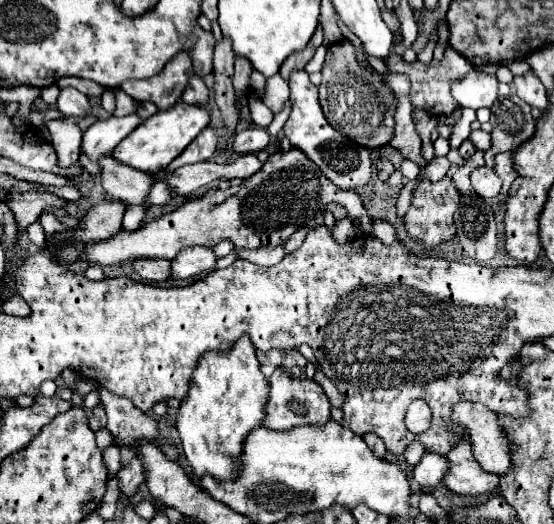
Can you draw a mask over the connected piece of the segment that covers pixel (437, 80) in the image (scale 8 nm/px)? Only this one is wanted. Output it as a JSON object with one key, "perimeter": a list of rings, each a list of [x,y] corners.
{"perimeter":[[[394,32],[392,52],[390,52],[388,60],[384,62],[386,72],[388,72],[388,74],[400,72],[400,74],[406,74],[406,76],[410,78],[410,82],[412,82],[412,88],[410,88],[410,102],[412,102],[414,108],[426,110],[426,112],[432,114],[434,118],[442,118],[442,116],[450,114],[450,112],[456,108],[456,102],[454,102],[454,98],[452,98],[452,94],[450,94],[452,82],[456,82],[458,78],[462,78],[462,76],[472,68],[472,64],[470,64],[464,56],[460,56],[456,50],[452,50],[452,48],[448,48],[448,50],[444,52],[444,56],[442,56],[442,60],[440,60],[438,64],[434,64],[434,62],[424,64],[424,62],[420,62],[420,60],[406,62],[400,54],[394,52],[394,46],[396,46],[400,40],[402,40],[402,34],[400,34],[400,32]]]}

